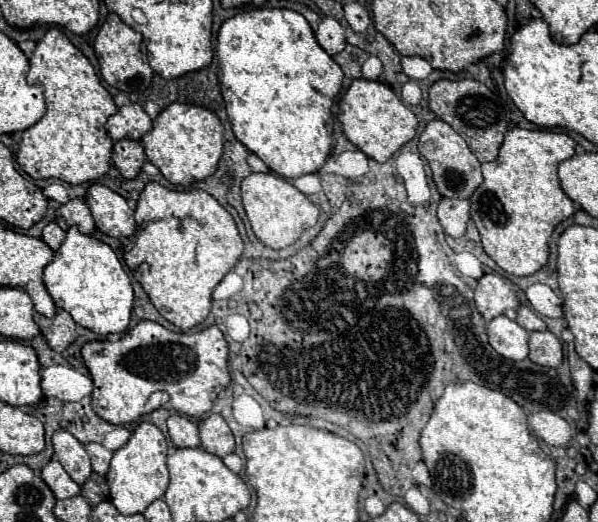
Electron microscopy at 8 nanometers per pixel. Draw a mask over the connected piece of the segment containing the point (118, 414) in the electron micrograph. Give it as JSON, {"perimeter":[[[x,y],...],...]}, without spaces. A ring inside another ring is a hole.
{"perimeter":[[[139,321],[115,341],[85,343],[81,355],[93,379],[91,407],[113,425],[133,423],[159,407],[201,417],[229,385],[229,349],[215,325],[195,333],[175,333],[155,321]]]}

